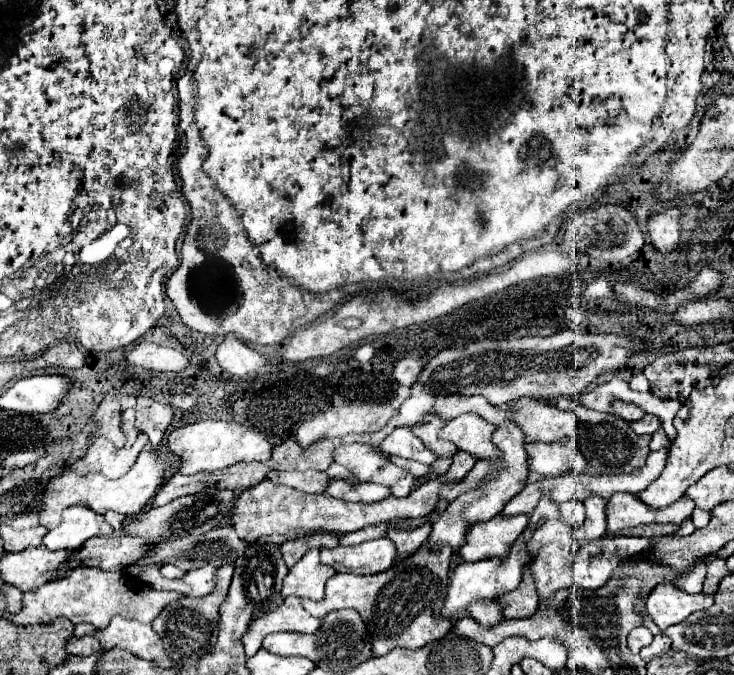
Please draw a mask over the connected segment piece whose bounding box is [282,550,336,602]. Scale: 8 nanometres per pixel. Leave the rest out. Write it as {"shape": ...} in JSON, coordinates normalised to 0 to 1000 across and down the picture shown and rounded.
{"shape":[[[422,815],[387,856],[384,883],[401,880],[433,892],[441,886],[441,868],[455,850],[458,844],[452,839],[441,839],[436,833],[433,815]]]}

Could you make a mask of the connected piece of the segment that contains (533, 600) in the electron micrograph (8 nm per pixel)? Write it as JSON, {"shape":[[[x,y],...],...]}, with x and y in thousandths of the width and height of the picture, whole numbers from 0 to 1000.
{"shape":[[[722,839],[711,847],[711,862],[703,874],[687,880],[687,886],[676,886],[687,892],[687,916],[722,916],[733,904],[733,877],[725,856]]]}

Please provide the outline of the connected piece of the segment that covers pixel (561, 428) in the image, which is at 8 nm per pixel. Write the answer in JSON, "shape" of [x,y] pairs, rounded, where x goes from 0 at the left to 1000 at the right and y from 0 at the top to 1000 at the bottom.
{"shape":[[[708,590],[695,596],[695,604],[700,625],[728,655],[752,658],[785,643],[787,619],[779,610],[757,607],[757,601],[752,599],[728,590]]]}

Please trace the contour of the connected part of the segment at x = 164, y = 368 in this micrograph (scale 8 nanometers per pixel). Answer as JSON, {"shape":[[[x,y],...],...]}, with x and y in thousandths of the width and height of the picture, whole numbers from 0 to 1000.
{"shape":[[[210,507],[185,510],[180,519],[169,524],[169,530],[183,542],[193,542],[199,548],[213,551],[248,551],[259,539],[259,533],[248,521],[215,513]]]}

